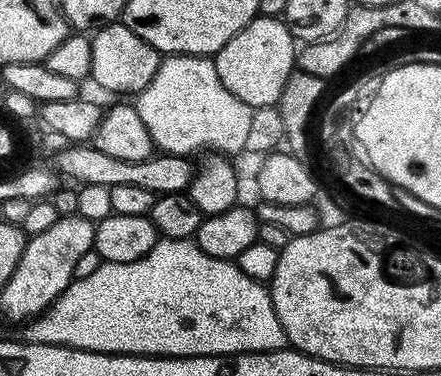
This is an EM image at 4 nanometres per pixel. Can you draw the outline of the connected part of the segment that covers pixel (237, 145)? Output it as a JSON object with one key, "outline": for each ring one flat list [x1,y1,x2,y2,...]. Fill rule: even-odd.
{"outline":[[166,55,156,77,138,92,136,106,155,148,167,155,187,157,193,156,193,151,233,157,244,150,255,110,226,88,213,58,204,55]]}

